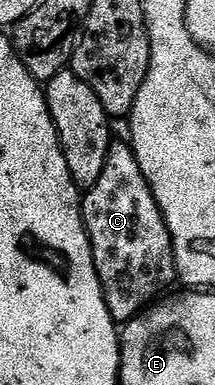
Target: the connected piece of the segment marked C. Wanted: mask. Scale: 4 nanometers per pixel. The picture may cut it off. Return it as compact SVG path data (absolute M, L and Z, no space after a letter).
M111 143L104 174L100 174L96 186L85 189L82 220L86 223L102 293L115 322L131 320L159 295L157 292L165 284L175 283L170 231L129 143Z

